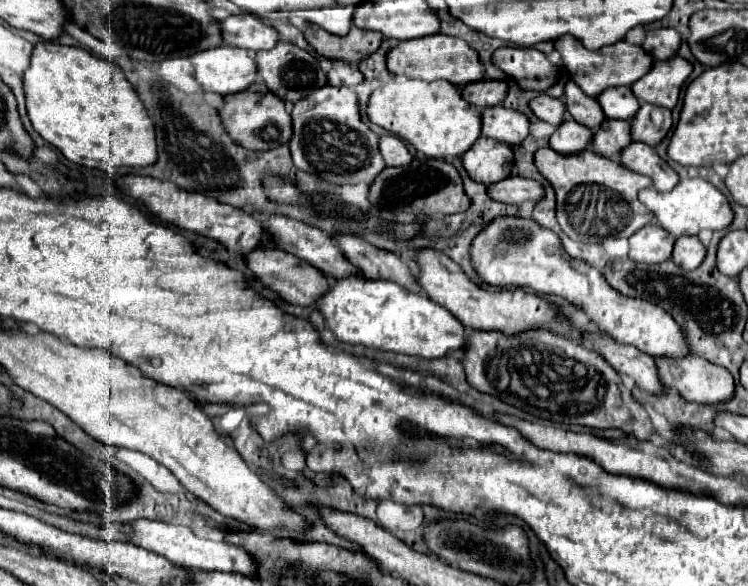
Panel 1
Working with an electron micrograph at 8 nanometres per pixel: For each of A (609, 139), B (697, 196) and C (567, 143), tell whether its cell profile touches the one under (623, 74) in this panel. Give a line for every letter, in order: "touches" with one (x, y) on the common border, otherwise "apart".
A: apart
B: apart
C: apart

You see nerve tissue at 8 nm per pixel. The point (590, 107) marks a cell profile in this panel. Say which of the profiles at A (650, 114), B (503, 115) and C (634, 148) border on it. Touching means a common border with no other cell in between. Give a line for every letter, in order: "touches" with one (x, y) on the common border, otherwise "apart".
A: apart
B: apart
C: apart

